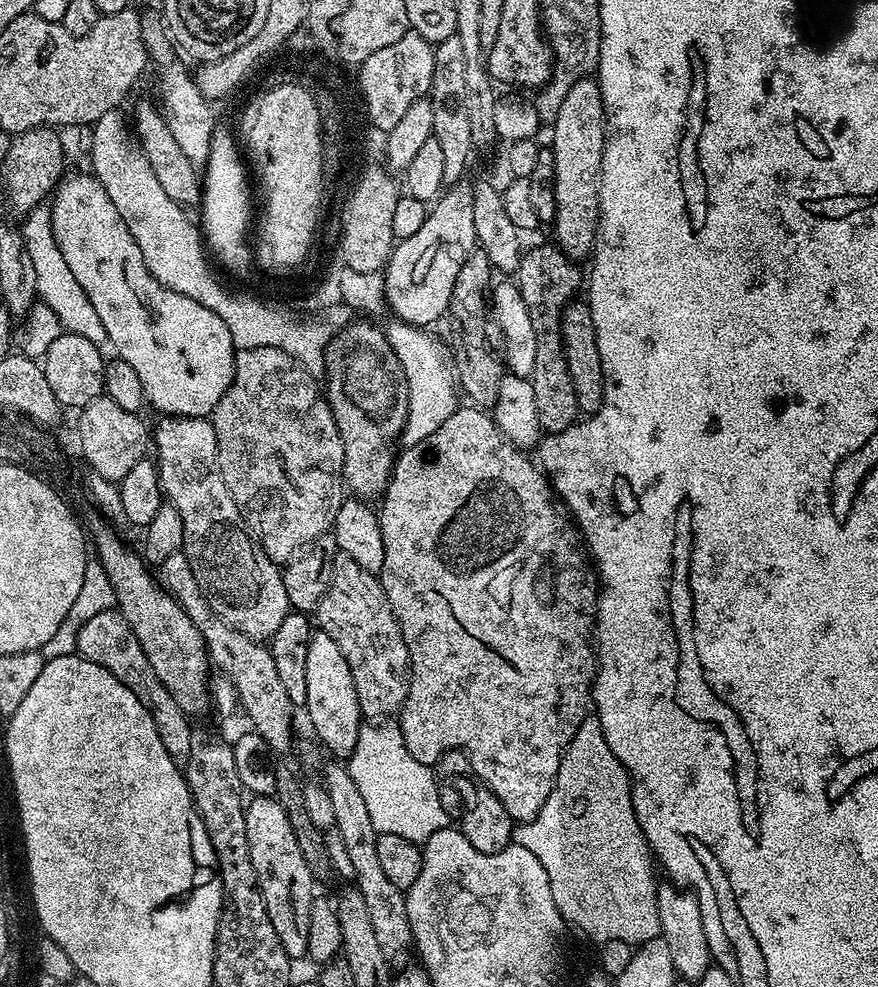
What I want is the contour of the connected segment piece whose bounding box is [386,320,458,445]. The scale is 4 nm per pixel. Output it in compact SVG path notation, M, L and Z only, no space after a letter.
M398 320L392 322L390 326L387 325L386 335L392 352L398 354L398 362L402 364L408 383L408 420L404 423L402 440L405 445L417 444L422 442L422 438L430 438L430 434L434 434L434 430L438 430L438 426L442 426L442 422L446 422L450 414L454 414L454 410L458 407L458 400L456 400L458 387L456 381L452 379L452 369L445 345L439 339L436 341L434 337L427 336L427 331L414 330L411 324Z

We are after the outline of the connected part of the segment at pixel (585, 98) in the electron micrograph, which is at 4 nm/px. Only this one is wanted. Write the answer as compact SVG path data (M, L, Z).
M595 79L574 82L558 110L558 118L551 121L554 158L554 181L550 196L556 199L556 217L552 220L554 243L568 257L584 262L592 255L596 243L596 227L600 221L600 167L604 153L604 103L600 85Z

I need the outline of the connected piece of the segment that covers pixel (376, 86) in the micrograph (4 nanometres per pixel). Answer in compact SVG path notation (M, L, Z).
M410 30L402 34L398 42L390 42L390 46L377 50L367 60L363 77L364 91L368 95L368 104L371 105L372 117L375 117L376 124L383 125L389 131L394 130L402 114L406 114L406 110L410 110L416 100L431 93L435 57L435 47L426 42L420 34Z

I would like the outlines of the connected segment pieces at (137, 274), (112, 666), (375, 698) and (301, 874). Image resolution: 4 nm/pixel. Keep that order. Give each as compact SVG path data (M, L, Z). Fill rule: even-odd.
M87 171L85 172L76 172L73 176L71 174L65 175L60 183L56 185L54 195L50 200L50 205L52 204L52 236L56 239L56 248L60 251L61 256L59 259L66 269L67 275L68 272L72 275L73 282L71 281L71 283L79 291L83 292L87 300L90 301L92 312L98 314L98 318L102 322L104 329L110 330L110 344L112 340L113 346L116 347L115 355L119 359L130 362L130 366L134 366L134 370L138 374L138 379L142 382L144 398L149 409L152 407L154 411L160 412L156 414L163 414L164 416L211 417L212 411L216 409L218 402L222 398L222 394L226 394L226 390L234 378L234 370L236 369L237 351L228 338L226 326L220 323L220 319L214 316L210 310L206 310L206 306L194 302L194 298L186 298L182 294L178 294L174 290L162 286L162 282L155 280L142 258L142 250L138 250L138 242L134 242L134 234L130 234L130 230L126 226L122 214L118 214L118 206L114 206L114 202L110 202L110 194L106 194L104 187L96 181L95 175L89 174Z
M113 610L94 614L94 618L90 618L90 622L86 622L86 626L82 626L82 630L78 630L76 652L85 656L90 662L110 670L110 674L114 674L114 678L118 678L118 682L122 682L130 690L134 690L138 702L142 702L142 706L146 706L150 718L154 718L154 726L158 729L158 738L162 738L162 746L166 746L166 754L170 754L170 758L177 762L188 761L190 746L194 739L192 728L188 725L189 713L184 712L182 706L178 706L178 702L170 694L170 690L166 690L166 686L162 686L162 682L158 682L158 674L154 674L154 670L150 666L150 658L146 658L138 638L134 638L134 630L130 630L126 618L120 611Z
M340 558L330 575L332 584L315 610L315 623L319 631L330 634L330 638L338 642L338 650L346 657L346 666L350 666L354 678L361 717L368 722L387 721L399 713L408 693L408 651L400 627L380 581L373 573L362 570L358 562Z
M252 796L247 801L244 817L250 862L254 862L258 890L262 894L262 902L266 902L266 914L270 914L278 942L282 942L282 950L286 950L289 958L307 957L314 881L310 866L306 866L306 858L298 846L298 838L294 838L294 829L278 800L270 796Z

